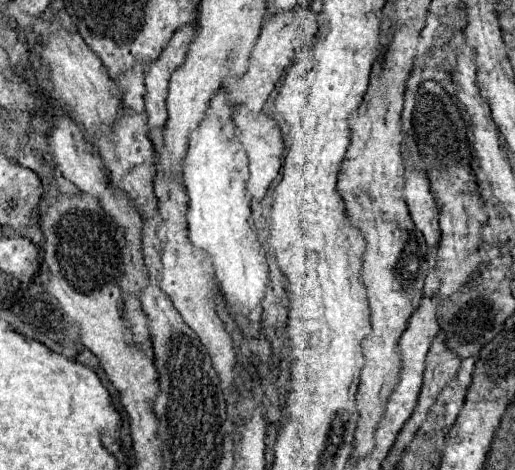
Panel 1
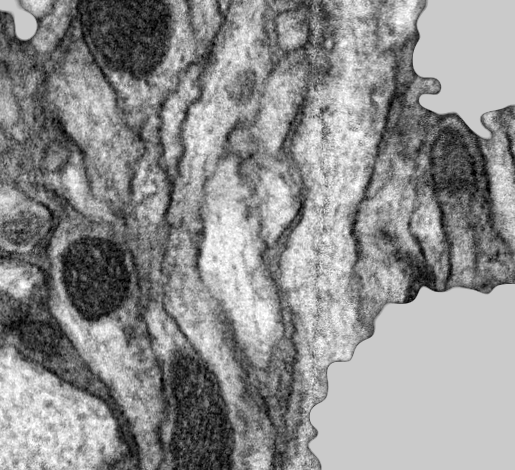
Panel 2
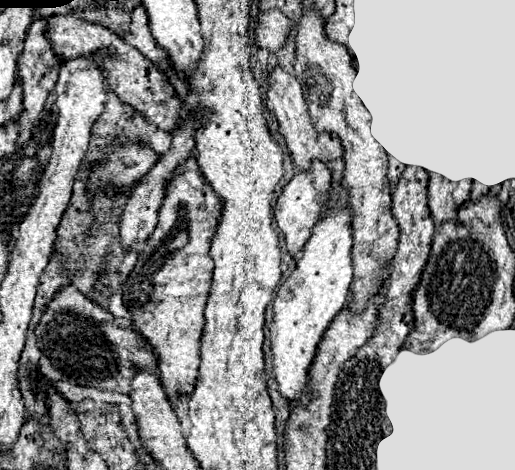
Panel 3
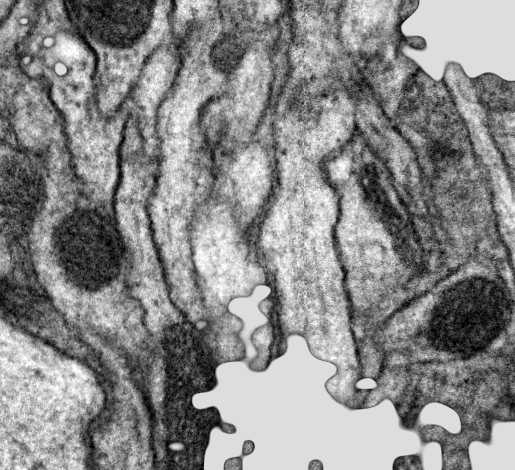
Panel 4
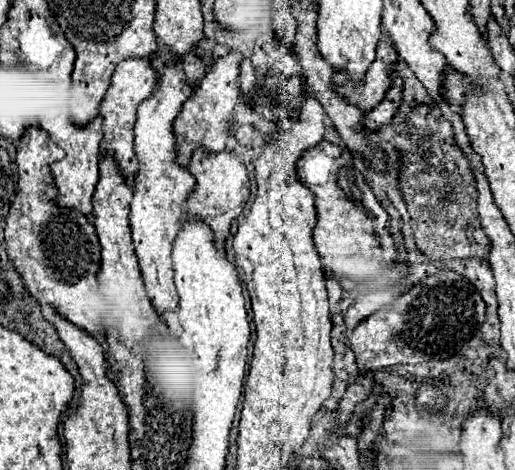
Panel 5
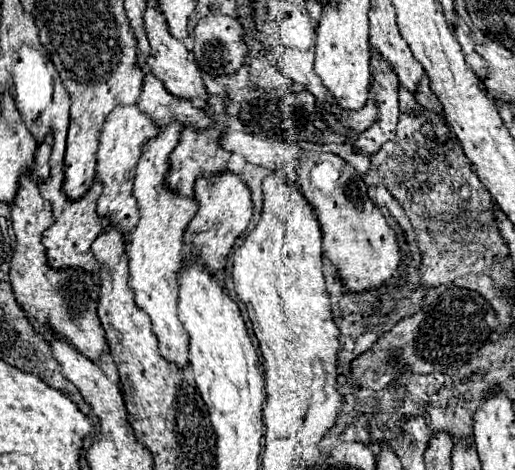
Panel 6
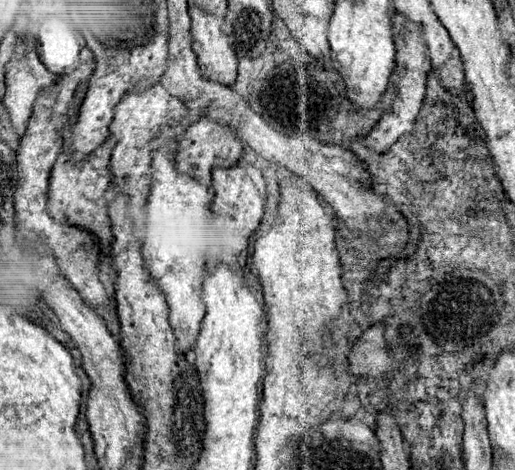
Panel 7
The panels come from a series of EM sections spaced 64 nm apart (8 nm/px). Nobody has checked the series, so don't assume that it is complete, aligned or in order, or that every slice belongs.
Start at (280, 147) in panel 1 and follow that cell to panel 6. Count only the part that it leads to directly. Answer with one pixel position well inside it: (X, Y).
(226, 210)

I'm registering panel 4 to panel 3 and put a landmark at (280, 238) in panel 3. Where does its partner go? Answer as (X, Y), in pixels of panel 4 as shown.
(266, 199)

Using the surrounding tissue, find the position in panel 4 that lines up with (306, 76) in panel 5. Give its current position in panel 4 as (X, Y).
(326, 76)

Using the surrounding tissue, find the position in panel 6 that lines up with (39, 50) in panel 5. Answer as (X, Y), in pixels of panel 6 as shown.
(36, 104)

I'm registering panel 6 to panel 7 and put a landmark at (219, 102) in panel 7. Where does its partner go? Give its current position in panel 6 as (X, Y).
(193, 124)

